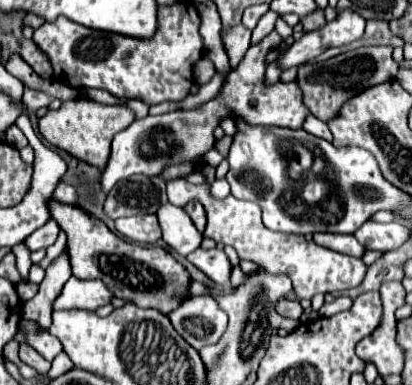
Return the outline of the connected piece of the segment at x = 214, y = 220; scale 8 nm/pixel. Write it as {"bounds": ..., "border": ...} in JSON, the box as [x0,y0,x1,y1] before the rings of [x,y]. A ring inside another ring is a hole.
{"bounds":[168,179,366,299],"border":[[[184,179],[168,181],[168,201],[172,205],[184,207],[190,199],[200,199],[202,205],[206,207],[208,215],[206,237],[212,237],[214,241],[224,245],[232,245],[238,251],[240,259],[250,259],[254,263],[264,265],[272,273],[288,275],[294,287],[294,295],[298,299],[312,299],[316,293],[352,289],[360,285],[366,275],[366,265],[362,259],[324,249],[314,241],[306,243],[302,235],[286,235],[266,229],[262,225],[258,205],[250,201],[240,201],[234,195],[228,195],[226,199],[212,199],[210,189],[206,185],[192,185],[186,183]]]}

